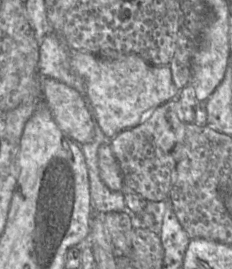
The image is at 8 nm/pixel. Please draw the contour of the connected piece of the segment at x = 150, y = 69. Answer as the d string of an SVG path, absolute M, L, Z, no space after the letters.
M85 51L69 52L71 67L84 80L96 118L108 139L138 125L153 109L178 96L169 66L149 64L135 54L107 59Z

